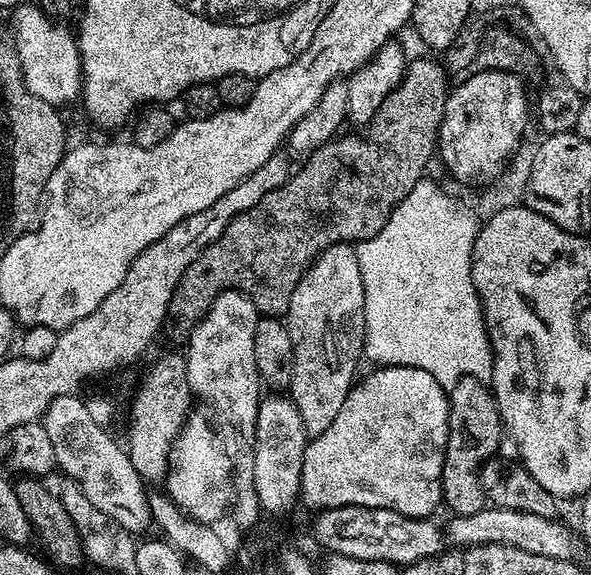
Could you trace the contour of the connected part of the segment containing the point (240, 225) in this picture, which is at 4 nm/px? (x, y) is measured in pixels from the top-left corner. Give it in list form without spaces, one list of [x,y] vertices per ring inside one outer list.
[[[412,60],[407,66],[407,70],[403,72],[403,79],[389,96],[381,103],[381,107],[373,115],[371,124],[366,126],[364,137],[343,137],[339,135],[321,147],[317,147],[315,151],[310,153],[302,163],[303,166],[296,168],[291,176],[287,178],[286,183],[281,187],[277,187],[273,191],[269,191],[269,195],[265,195],[261,199],[261,203],[257,203],[253,207],[249,207],[247,213],[238,213],[230,223],[225,227],[225,231],[211,245],[206,245],[201,251],[201,255],[195,262],[190,265],[183,273],[183,277],[179,281],[178,287],[171,300],[171,308],[169,310],[170,320],[173,322],[180,321],[186,327],[194,326],[195,322],[202,319],[207,313],[207,309],[213,303],[213,299],[217,299],[217,295],[221,295],[227,289],[238,289],[244,293],[249,300],[259,309],[260,314],[264,317],[282,318],[289,307],[289,299],[293,299],[293,287],[297,287],[297,283],[303,278],[303,273],[313,264],[316,257],[328,249],[330,245],[341,245],[344,243],[358,243],[367,241],[373,235],[377,235],[381,231],[381,227],[385,227],[386,221],[390,218],[392,211],[405,200],[406,196],[413,191],[419,181],[424,180],[426,164],[437,153],[437,142],[439,139],[439,125],[443,121],[443,112],[445,111],[445,103],[447,102],[447,94],[449,92],[449,74],[438,60],[435,61],[415,61]]]

